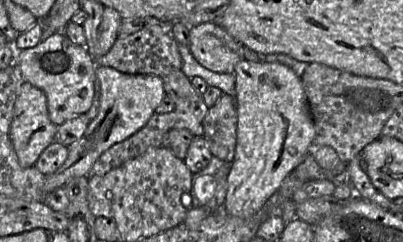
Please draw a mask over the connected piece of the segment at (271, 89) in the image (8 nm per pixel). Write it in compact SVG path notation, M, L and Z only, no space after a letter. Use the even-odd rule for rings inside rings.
M240 60L234 68L238 113L237 144L223 211L248 218L259 212L285 178L314 149L315 127L301 78L276 62Z

